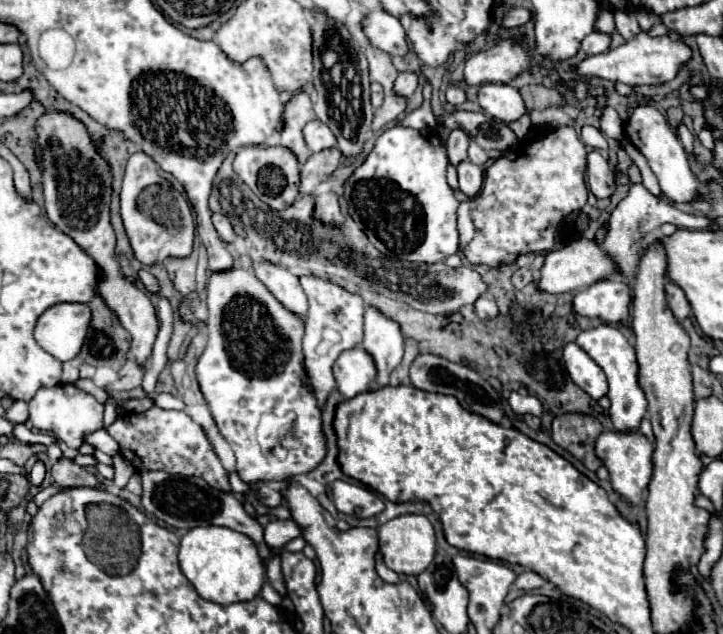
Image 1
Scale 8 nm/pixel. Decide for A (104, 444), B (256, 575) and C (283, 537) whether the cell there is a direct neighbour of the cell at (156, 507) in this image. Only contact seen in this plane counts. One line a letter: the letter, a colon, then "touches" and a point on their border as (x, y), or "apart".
A: apart
B: touches (234, 531)
C: touches (264, 539)

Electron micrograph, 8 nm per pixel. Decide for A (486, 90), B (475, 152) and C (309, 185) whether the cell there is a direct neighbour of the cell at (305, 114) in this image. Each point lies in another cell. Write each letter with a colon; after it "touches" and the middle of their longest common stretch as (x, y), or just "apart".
A: apart
B: apart
C: touches (306, 160)

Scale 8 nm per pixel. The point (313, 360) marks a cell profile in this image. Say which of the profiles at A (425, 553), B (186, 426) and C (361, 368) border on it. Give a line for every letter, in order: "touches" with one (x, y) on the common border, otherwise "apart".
A: apart
B: apart
C: touches (336, 360)

